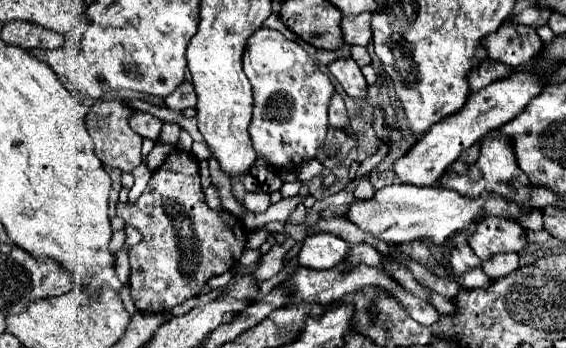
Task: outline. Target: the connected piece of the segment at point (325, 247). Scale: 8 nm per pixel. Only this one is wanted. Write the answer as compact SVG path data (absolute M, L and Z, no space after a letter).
M317 233L305 237L297 259L307 269L329 269L345 259L347 249L349 245L343 239L331 233Z

